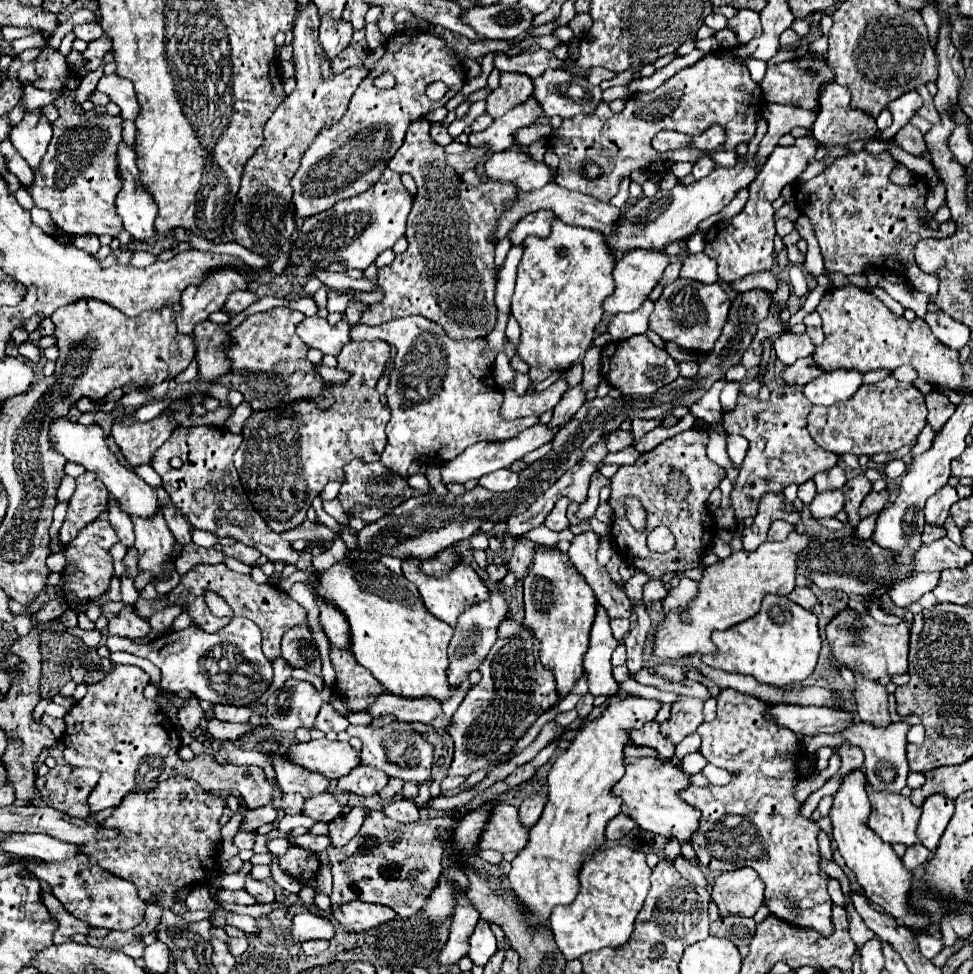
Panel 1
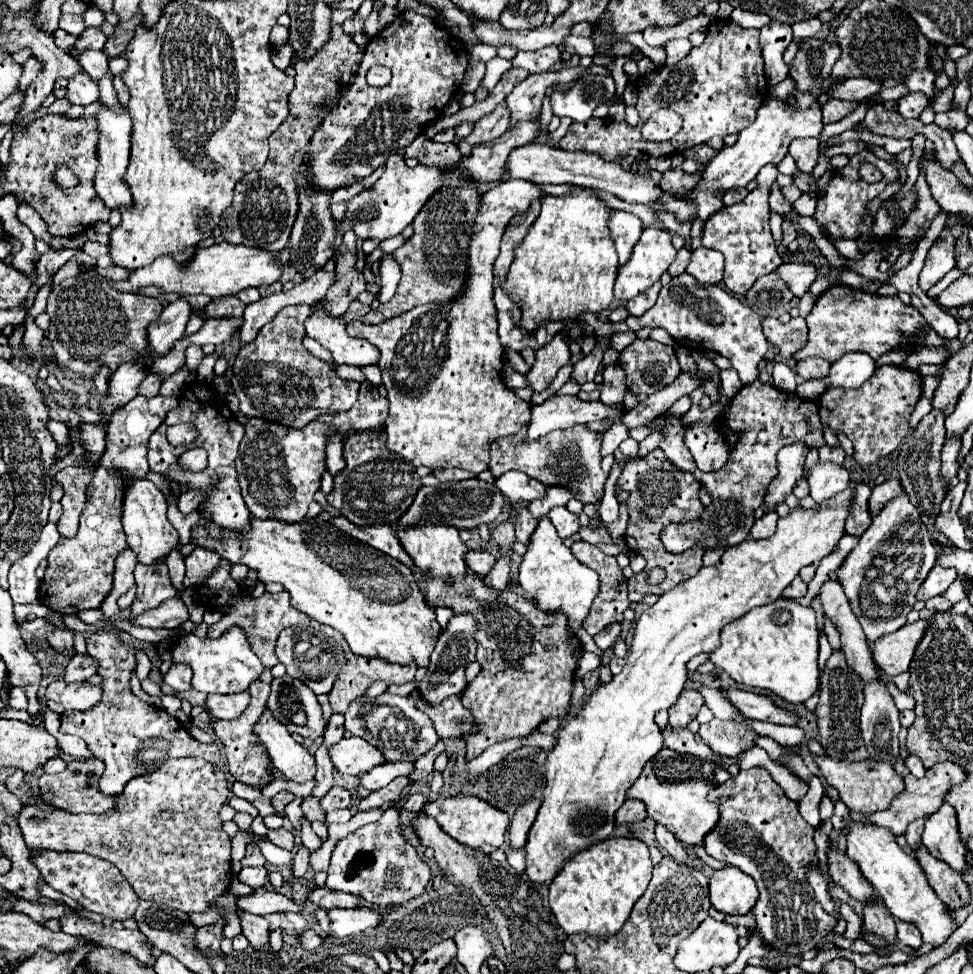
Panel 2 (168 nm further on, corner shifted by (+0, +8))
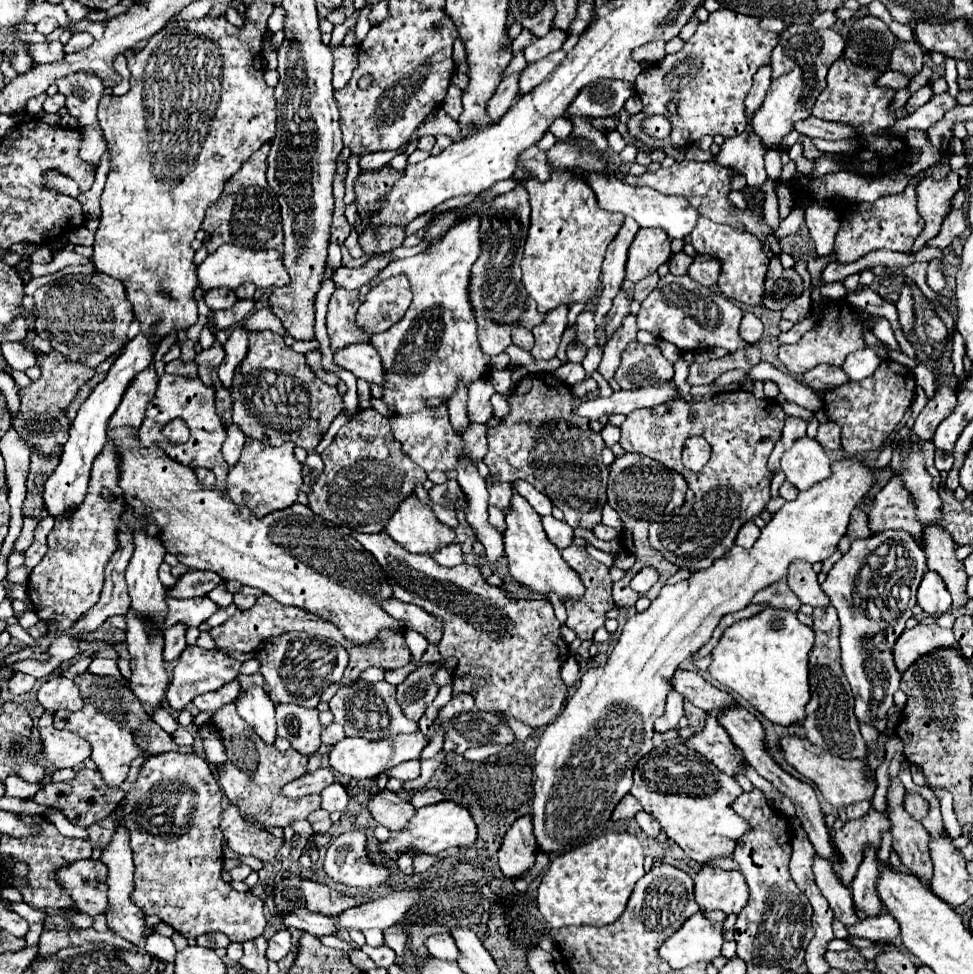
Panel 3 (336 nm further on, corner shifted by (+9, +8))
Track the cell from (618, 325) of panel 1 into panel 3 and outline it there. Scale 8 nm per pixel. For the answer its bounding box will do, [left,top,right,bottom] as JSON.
[634,274,658,302]

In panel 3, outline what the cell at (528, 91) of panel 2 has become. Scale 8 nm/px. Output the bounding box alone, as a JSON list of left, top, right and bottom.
[518,50,566,96]

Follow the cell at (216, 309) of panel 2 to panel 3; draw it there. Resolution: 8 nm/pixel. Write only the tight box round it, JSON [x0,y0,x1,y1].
[204,288,238,310]

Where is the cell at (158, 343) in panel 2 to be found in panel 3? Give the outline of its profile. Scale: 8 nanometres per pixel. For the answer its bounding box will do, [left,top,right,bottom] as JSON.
[44,332,158,516]

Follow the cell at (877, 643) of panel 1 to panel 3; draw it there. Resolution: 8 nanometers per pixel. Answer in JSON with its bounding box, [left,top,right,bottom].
[892,624,956,672]

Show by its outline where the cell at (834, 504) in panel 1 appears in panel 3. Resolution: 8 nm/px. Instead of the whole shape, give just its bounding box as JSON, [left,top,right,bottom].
[782,436,832,490]

